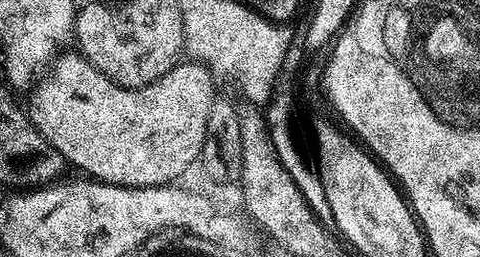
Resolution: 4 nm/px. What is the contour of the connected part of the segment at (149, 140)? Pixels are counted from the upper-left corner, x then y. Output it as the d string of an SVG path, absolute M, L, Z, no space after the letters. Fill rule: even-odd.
M78 52L67 53L62 53L54 61L50 72L38 83L33 92L35 96L31 100L31 110L29 109L29 117L33 125L35 125L35 129L39 130L44 140L63 157L64 163L71 165L72 162L77 169L84 170L87 173L84 175L101 182L107 182L111 186L166 186L181 179L180 171L183 170L183 167L192 163L196 159L197 154L201 152L201 148L207 144L207 125L209 124L211 107L217 101L214 82L216 79L213 77L212 71L202 61L189 60L191 62L186 62L186 60L183 60L176 64L169 72L165 72L165 76L161 76L153 84L143 86L139 90L130 90L124 86L119 86L101 72L94 70L84 60L82 54Z

